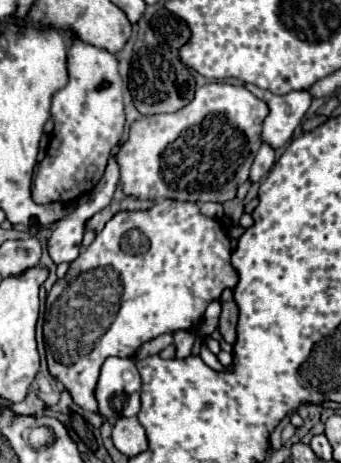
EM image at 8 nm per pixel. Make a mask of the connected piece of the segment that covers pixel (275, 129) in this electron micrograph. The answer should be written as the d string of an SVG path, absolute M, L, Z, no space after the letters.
M245 84L245 88L251 94L255 94L259 100L263 100L271 110L263 122L263 132L261 132L263 142L269 144L273 150L283 148L295 134L305 112L309 110L311 94L307 90L299 90L299 92L289 92L289 94L277 96L273 92L253 86L253 84Z

